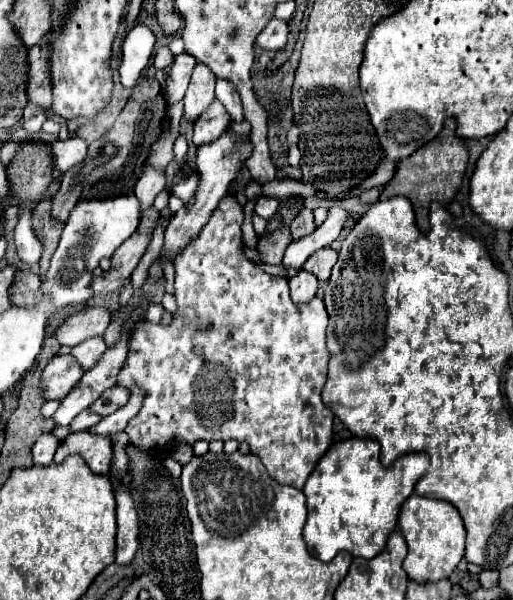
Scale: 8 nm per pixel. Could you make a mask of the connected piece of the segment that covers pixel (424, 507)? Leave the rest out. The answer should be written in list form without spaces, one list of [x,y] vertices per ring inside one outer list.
[[[411,494],[399,512],[399,528],[407,540],[409,554],[405,558],[405,572],[415,582],[437,582],[449,578],[463,558],[465,526],[455,506],[445,500],[433,500]]]

